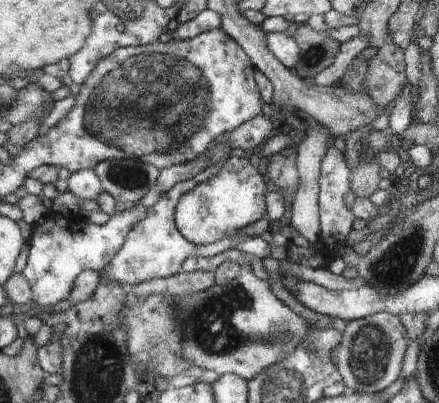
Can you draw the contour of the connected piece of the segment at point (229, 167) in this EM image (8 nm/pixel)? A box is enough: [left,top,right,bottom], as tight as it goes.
[174,156,267,245]

